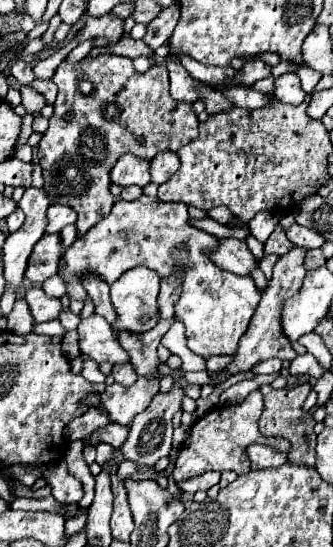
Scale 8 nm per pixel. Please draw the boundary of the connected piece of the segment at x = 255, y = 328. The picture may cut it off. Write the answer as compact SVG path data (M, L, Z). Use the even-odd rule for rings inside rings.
M293 247L287 255L279 257L279 261L275 263L273 267L273 277L271 277L271 283L269 287L265 289L263 297L261 297L261 303L257 307L257 313L253 315L253 321L249 323L249 333L245 333L245 337L241 337L241 345L237 347L237 353L233 355L233 361L229 365L229 369L225 371L219 371L217 375L211 375L211 383L213 385L219 385L223 381L227 381L231 375L235 373L241 373L241 371L251 371L253 365L261 363L261 361L267 361L271 357L279 357L279 359L295 359L297 353L293 351L289 339L283 335L281 331L281 303L285 301L285 297L291 297L299 291L301 283L303 283L303 277L305 277L305 267L303 267L303 259L305 259L305 253L307 249L305 247Z

